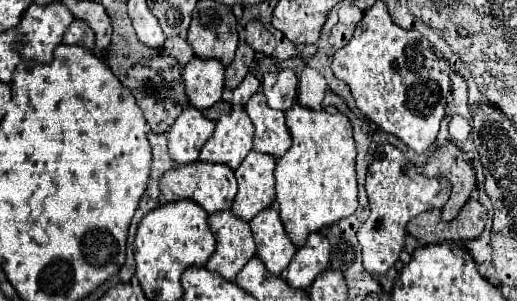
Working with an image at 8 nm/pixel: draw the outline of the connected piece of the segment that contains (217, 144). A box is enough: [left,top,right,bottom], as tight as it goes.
[199,109,253,169]

